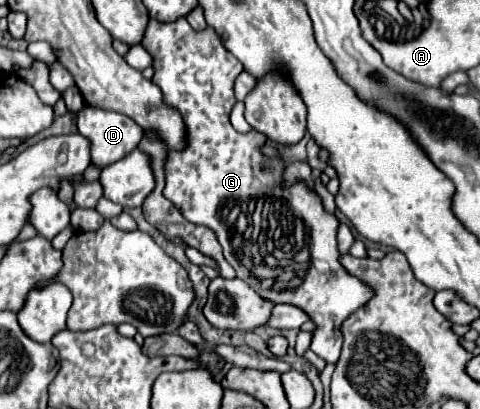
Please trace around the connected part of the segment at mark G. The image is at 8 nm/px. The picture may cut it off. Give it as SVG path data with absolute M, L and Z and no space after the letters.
M185 17L173 23L159 23L151 19L145 31L143 47L155 59L153 83L161 87L165 101L179 109L187 125L187 149L169 151L171 157L167 159L165 167L165 197L177 205L187 221L215 231L225 259L231 263L237 277L247 281L247 285L251 285L259 297L271 303L287 303L303 309L317 325L317 333L313 335L313 351L325 359L325 363L337 363L341 353L341 323L371 299L371 289L367 289L367 285L357 277L349 275L339 263L335 237L339 227L337 217L329 215L323 209L319 195L309 191L305 185L299 183L289 189L281 189L279 183L285 171L281 159L263 157L257 149L265 143L265 137L255 131L237 133L231 127L229 113L233 109L235 97L233 83L243 71L243 65L239 65L239 61L223 47L215 29L207 27L203 31L193 31Z

